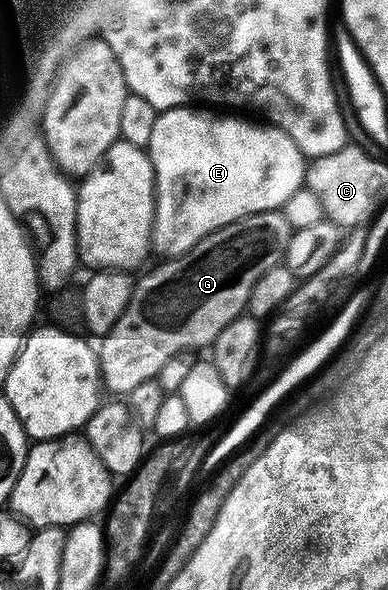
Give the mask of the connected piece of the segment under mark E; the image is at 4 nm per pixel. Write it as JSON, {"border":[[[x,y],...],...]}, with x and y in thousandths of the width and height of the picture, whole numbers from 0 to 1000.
{"border":[[[464,181],[459,185],[423,185],[407,193],[394,208],[394,236],[384,247],[384,264],[389,269],[389,280],[399,286],[399,386],[394,390],[394,422],[405,431],[412,429],[412,437],[438,439],[443,436],[461,436],[477,425],[487,425],[508,412],[518,412],[518,405],[528,405],[528,398],[539,398],[549,392],[559,392],[570,385],[582,381],[598,381],[603,375],[619,375],[624,368],[647,368],[657,361],[693,361],[716,356],[735,342],[745,337],[745,331],[755,331],[765,322],[784,319],[786,314],[786,263],[765,249],[765,242],[755,242],[755,236],[745,236],[740,225],[727,225],[724,220],[701,215],[696,210],[675,208],[678,212],[655,212],[647,205],[624,205],[624,197],[595,195],[606,198],[552,198],[544,192],[500,192],[500,183],[492,181]]]}

